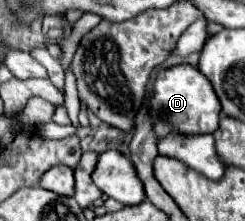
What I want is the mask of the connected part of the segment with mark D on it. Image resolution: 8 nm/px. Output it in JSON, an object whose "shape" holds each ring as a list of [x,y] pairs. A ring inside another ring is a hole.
{"shape":[[[179,64],[173,68],[159,70],[153,92],[151,92],[151,116],[155,124],[155,134],[159,138],[179,132],[179,134],[211,134],[217,130],[221,116],[221,102],[213,92],[213,86],[197,66]]]}

